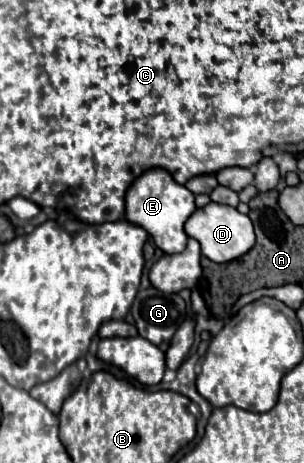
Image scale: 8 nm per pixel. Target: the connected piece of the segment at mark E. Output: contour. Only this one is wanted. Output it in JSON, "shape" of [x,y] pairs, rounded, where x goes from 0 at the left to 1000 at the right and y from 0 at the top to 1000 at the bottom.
{"shape":[[[497,365],[477,369],[418,413],[418,451],[411,451],[411,473],[470,490],[510,521],[523,538],[543,546],[589,546],[615,529],[615,503],[602,495],[609,477],[622,464],[648,451],[641,447],[641,421],[615,413],[609,400],[576,395],[576,387],[536,369],[536,365]]]}

